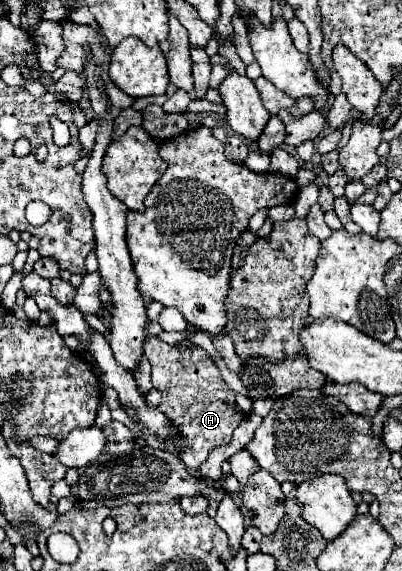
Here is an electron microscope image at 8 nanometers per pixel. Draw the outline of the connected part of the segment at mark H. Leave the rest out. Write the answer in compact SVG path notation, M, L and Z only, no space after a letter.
M147 336L145 356L151 364L153 388L161 392L159 410L171 424L177 424L177 432L185 436L185 448L179 456L189 470L197 470L217 446L229 444L233 430L245 418L245 412L235 404L235 392L225 384L219 368L203 348L185 344L167 344L157 336Z

